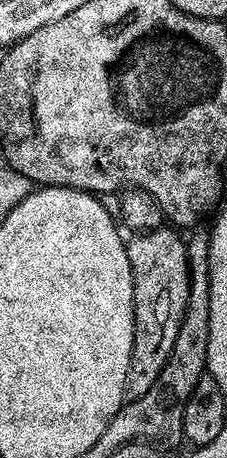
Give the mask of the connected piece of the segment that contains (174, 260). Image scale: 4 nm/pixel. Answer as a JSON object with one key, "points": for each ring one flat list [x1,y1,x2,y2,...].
{"points":[[158,226,140,231,132,240,130,237,126,241,129,266,133,274,133,302,135,303,135,341,127,375,127,396,131,398,145,394,145,390,155,385,155,379,159,377,165,362,171,357,177,330,181,326,181,318,187,309,187,299,191,289,191,264,187,261,187,245,184,237,179,237,180,233,174,227,166,227]]}

